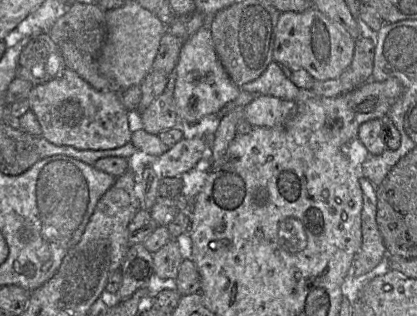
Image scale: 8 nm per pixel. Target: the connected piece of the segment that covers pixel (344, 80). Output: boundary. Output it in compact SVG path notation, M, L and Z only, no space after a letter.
M375 38L356 39L351 64L338 77L325 81L314 81L312 93L321 97L336 97L371 80L374 66Z

